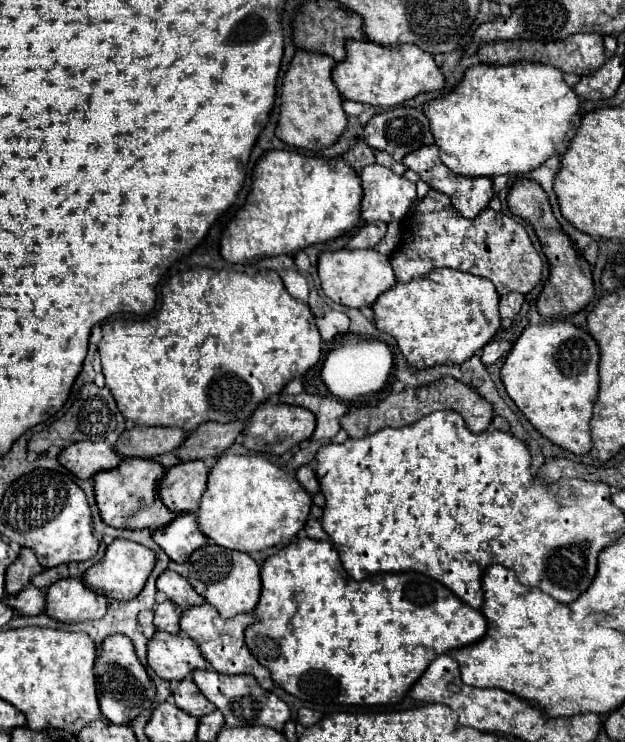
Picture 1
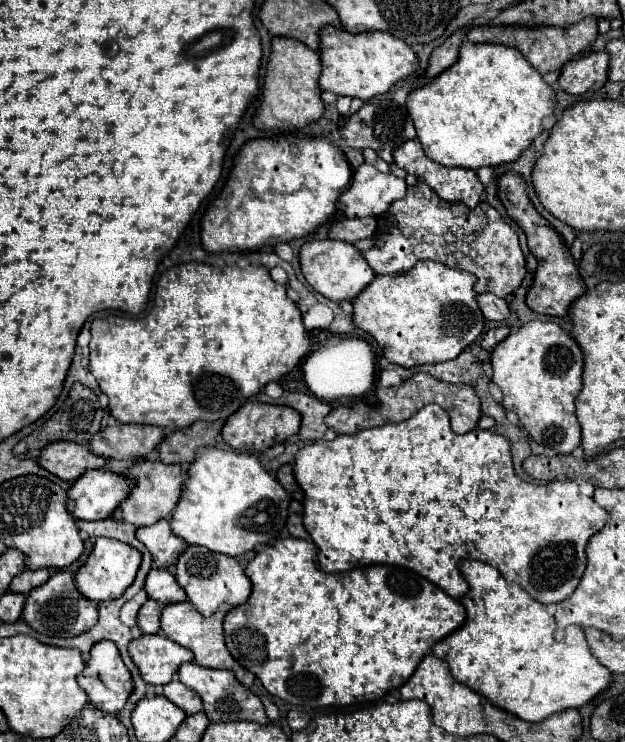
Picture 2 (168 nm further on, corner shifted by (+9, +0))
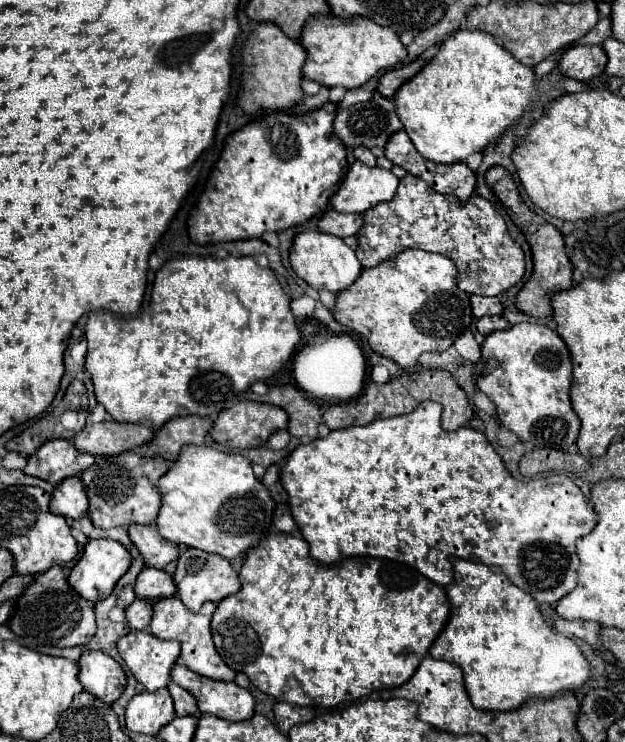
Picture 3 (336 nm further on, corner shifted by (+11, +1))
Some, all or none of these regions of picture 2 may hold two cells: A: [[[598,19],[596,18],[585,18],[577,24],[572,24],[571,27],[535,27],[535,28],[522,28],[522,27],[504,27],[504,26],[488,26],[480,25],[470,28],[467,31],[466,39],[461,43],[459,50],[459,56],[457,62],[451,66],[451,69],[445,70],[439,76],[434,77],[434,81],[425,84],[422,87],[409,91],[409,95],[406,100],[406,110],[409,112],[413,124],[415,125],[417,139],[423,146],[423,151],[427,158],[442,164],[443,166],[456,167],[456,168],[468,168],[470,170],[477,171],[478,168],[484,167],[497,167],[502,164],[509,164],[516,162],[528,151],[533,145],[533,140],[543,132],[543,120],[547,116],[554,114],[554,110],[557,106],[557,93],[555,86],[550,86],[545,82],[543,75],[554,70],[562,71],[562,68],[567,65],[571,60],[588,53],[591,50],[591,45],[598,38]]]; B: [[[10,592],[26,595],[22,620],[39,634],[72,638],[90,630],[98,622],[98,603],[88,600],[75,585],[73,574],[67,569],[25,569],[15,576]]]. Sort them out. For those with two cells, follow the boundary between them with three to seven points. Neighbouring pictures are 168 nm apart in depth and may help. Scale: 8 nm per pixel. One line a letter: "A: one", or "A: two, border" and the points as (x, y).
A: two, border (465, 40), (472, 43), (498, 43), (514, 47), (542, 75)
B: two, border (52, 572), (44, 583), (34, 587), (27, 595)

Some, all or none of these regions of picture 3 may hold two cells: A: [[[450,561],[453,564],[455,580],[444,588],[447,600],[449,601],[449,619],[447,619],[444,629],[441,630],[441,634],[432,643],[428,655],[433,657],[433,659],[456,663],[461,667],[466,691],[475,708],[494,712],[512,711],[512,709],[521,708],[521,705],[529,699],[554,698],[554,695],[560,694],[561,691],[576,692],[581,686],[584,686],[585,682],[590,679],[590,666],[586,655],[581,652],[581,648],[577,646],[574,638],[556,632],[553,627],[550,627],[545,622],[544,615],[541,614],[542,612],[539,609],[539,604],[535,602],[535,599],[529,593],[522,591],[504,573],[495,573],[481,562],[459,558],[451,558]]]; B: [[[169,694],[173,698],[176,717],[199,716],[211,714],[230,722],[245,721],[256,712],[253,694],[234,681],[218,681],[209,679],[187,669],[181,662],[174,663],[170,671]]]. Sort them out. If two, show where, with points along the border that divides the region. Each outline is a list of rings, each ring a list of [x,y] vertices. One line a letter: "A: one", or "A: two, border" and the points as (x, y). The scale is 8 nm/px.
A: one
B: two, border (170, 682), (172, 681), (184, 688), (195, 699), (199, 713)

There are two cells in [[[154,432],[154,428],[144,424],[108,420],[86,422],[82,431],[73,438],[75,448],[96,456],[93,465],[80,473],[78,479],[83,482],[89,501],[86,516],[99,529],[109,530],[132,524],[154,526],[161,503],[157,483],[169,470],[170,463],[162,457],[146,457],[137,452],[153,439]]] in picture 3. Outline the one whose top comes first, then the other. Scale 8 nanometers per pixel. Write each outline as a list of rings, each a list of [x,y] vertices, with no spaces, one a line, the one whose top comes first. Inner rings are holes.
[[[115,420],[101,423],[86,422],[82,431],[73,438],[79,451],[93,456],[112,456],[123,451],[137,450],[153,439],[155,429],[144,424],[124,423]]]
[[[137,450],[123,451],[119,455],[96,456],[93,465],[78,475],[89,501],[86,516],[99,529],[109,530],[132,524],[154,526],[161,503],[157,483],[169,466],[170,463],[162,457],[141,456]]]

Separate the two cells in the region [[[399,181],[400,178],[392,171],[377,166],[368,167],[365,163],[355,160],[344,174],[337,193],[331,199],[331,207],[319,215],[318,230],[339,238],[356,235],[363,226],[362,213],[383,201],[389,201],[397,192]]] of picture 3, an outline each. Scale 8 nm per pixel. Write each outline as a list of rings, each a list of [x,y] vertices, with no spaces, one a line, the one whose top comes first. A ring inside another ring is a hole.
[[[355,160],[330,201],[339,213],[362,214],[383,201],[389,201],[399,186],[400,178],[381,167],[368,167]]]
[[[331,207],[318,220],[318,230],[339,238],[354,236],[363,226],[362,214],[339,213]]]

